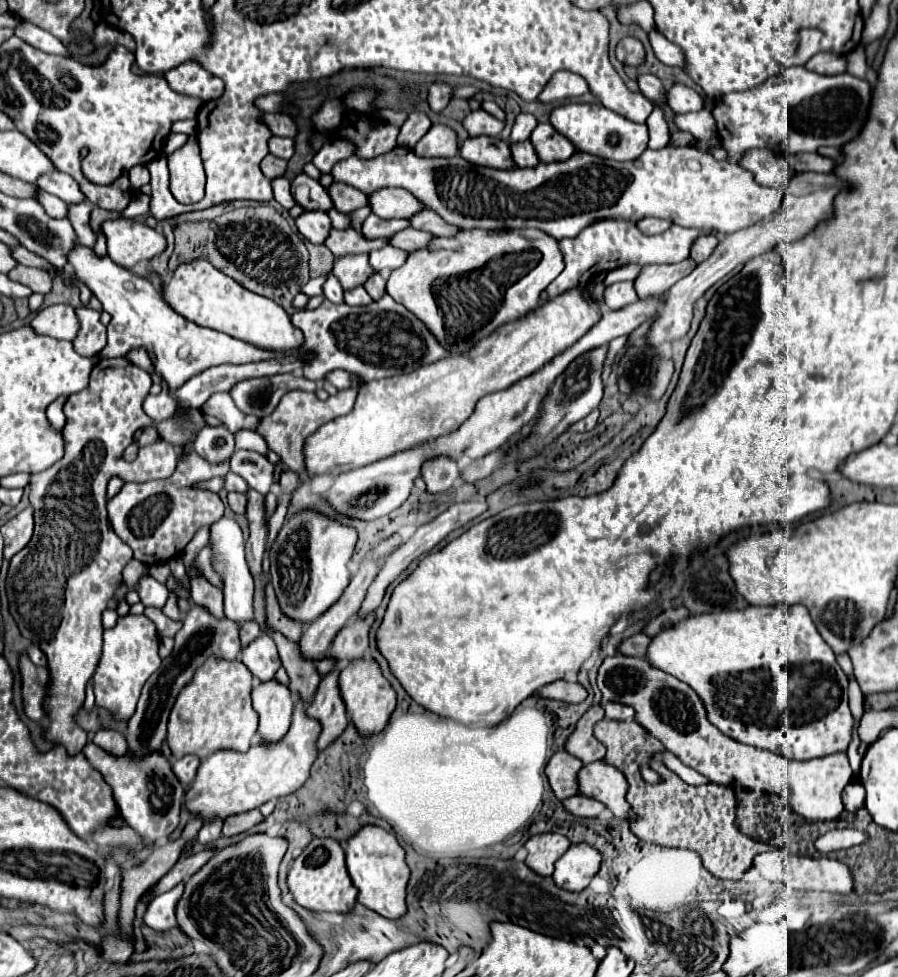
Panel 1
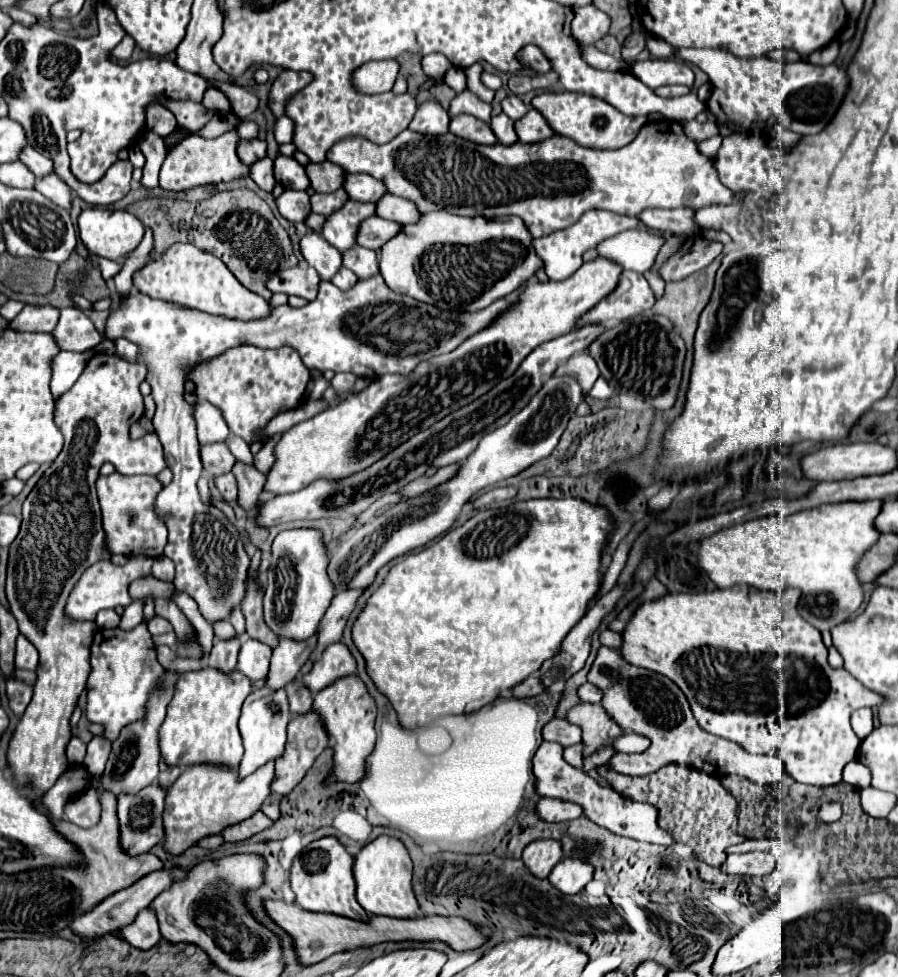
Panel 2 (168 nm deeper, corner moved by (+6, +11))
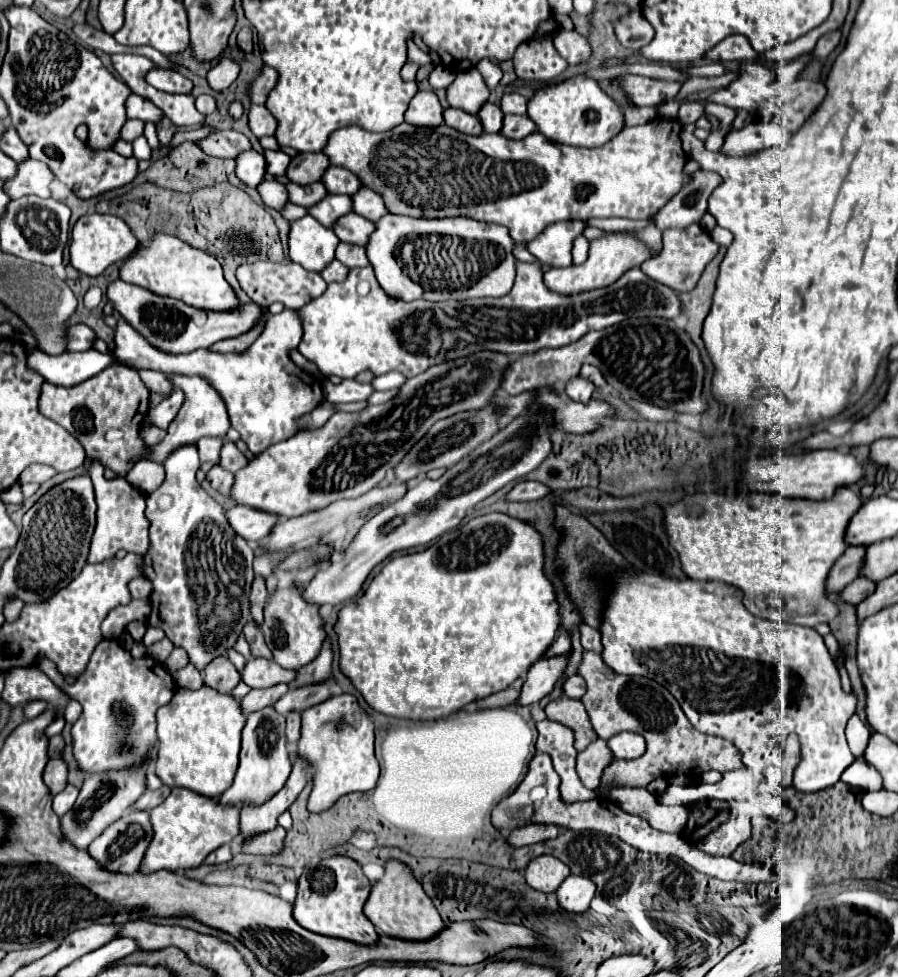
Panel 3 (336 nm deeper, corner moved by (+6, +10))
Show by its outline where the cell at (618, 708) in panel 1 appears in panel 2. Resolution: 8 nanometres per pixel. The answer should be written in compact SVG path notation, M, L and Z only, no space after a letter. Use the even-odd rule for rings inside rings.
M582 684L580 688L578 688L578 698L582 700L582 702L592 702L592 704L598 704L600 700L602 700L602 692L594 686L594 684Z

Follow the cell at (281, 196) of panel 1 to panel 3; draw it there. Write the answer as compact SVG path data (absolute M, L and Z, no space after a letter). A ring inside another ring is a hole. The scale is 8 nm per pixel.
M254 149L244 151L244 155L238 155L238 159L236 159L236 175L248 187L258 187L264 181L264 175L266 175L266 159L264 159L264 155L254 151Z

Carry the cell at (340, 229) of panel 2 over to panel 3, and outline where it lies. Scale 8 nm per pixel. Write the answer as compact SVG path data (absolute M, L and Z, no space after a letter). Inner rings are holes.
M328 195L328 199L320 201L314 209L308 209L308 213L322 223L324 227L334 227L334 223L352 211L352 197L348 195Z

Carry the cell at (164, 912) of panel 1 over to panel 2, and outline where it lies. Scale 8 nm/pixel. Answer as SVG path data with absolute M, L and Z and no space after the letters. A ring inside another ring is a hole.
M144 908L130 926L120 930L120 940L128 942L136 950L150 950L160 942L160 938L158 920L150 908Z

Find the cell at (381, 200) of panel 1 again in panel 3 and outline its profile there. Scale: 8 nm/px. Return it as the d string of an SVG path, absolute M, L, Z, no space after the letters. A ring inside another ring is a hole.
M328 167L324 173L322 183L328 187L330 193L344 193L344 195L354 195L362 187L362 183L356 179L356 175L344 167Z

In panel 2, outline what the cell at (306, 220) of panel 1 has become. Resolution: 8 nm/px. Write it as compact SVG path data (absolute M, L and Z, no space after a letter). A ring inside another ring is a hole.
M284 190L276 198L278 212L292 222L304 222L304 218L312 212L310 210L310 194L298 190Z

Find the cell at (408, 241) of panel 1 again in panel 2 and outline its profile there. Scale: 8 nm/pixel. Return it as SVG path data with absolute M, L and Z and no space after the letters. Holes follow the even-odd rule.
M370 216L370 218L366 218L358 226L356 244L378 252L382 248L382 244L388 242L398 232L400 232L400 224L390 222L390 220L384 220L384 218L378 218L378 216Z

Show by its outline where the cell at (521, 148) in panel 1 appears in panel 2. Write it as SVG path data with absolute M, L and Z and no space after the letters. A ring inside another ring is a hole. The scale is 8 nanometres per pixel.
M506 114L492 116L490 128L492 128L492 132L496 134L496 138L498 138L500 144L512 144L512 142L518 140L518 136L516 136L516 132L514 132L514 122L512 122Z

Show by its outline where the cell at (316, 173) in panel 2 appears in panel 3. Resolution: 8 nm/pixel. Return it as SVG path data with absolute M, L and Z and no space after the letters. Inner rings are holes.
M300 153L298 157L292 159L292 163L288 167L288 179L298 185L322 181L322 175L328 169L328 165L330 165L330 161L324 153L312 153L312 155Z

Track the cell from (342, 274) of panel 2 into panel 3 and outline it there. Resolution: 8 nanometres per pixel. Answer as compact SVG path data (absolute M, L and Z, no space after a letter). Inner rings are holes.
M332 261L332 267L326 267L320 275L326 279L326 283L342 283L348 277L348 267L344 267L340 261Z

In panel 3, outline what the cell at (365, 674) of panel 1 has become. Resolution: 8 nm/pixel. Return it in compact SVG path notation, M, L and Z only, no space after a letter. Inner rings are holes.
M350 693L334 695L316 707L302 713L302 737L298 755L314 767L314 789L308 799L308 809L318 813L328 809L336 799L354 791L370 791L378 781L378 761L374 757L374 725Z

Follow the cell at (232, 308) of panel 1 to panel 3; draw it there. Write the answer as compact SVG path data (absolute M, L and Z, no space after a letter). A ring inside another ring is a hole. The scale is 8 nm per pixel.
M156 235L148 247L140 247L136 253L132 253L120 267L120 279L144 287L156 295L180 299L196 309L232 311L242 307L242 301L236 299L238 295L232 291L232 287L228 287L220 263L212 255L170 235Z

